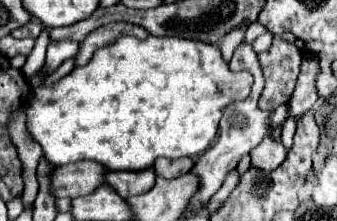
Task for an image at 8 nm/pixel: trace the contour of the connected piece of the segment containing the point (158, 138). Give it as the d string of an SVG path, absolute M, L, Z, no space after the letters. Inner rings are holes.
M123 36L109 48L101 48L101 52L95 52L95 56L93 56L93 60L89 60L89 64L73 68L73 72L69 76L61 78L53 88L45 88L45 86L35 88L29 108L27 108L27 128L29 128L31 136L35 136L35 140L41 144L45 158L55 166L63 166L63 164L79 162L79 160L95 160L95 162L107 166L109 170L141 170L141 168L149 168L159 156L181 158L181 156L195 156L195 154L205 152L211 146L211 142L215 140L215 134L219 130L219 120L223 116L223 108L227 108L229 104L233 104L237 100L245 100L249 96L251 84L253 84L253 76L247 70L233 72L229 68L229 64L223 60L221 50L213 44L205 44L201 40L177 38L177 36L149 36L145 40L137 40L135 36Z

